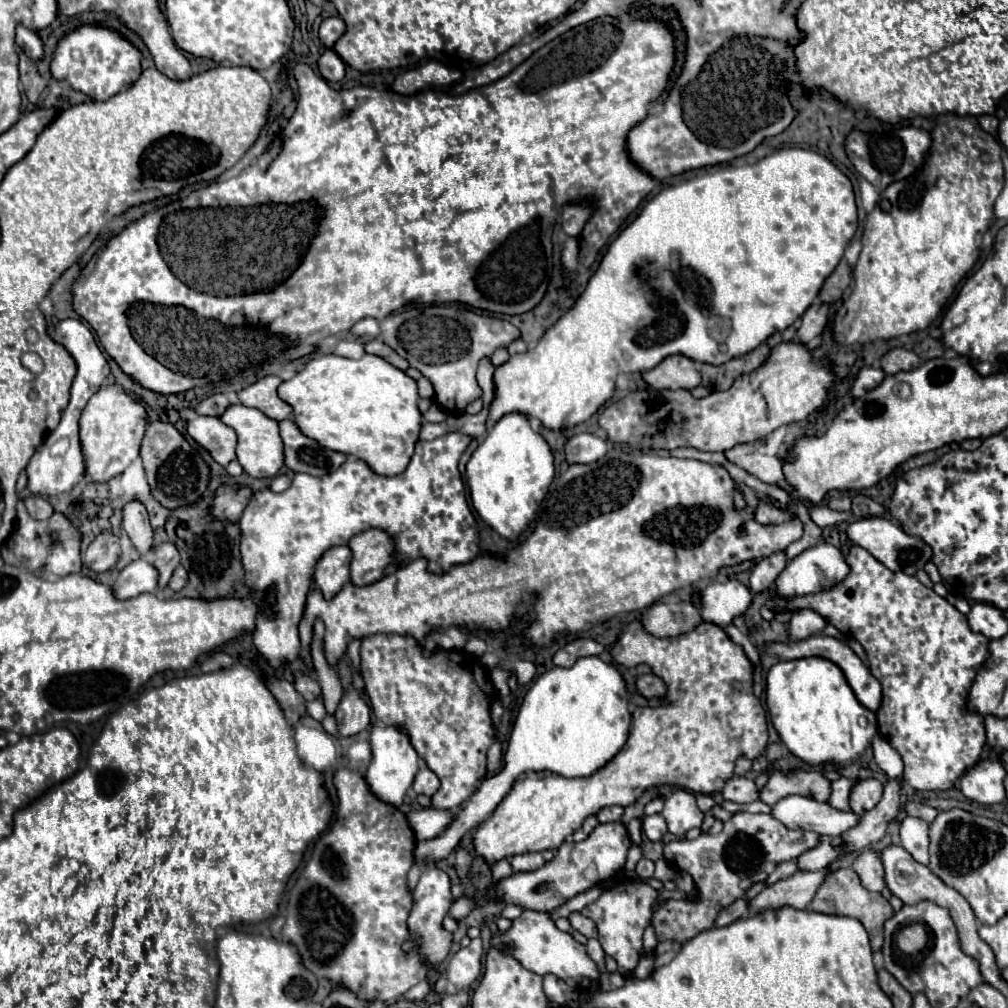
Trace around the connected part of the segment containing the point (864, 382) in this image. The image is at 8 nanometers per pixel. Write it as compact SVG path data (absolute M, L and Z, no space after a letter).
M871 367L861 369L859 375L857 375L857 379L855 379L855 383L853 383L853 389L851 389L853 397L855 399L863 397L863 393L875 389L883 381L883 377L885 377L885 373L881 369L871 369Z

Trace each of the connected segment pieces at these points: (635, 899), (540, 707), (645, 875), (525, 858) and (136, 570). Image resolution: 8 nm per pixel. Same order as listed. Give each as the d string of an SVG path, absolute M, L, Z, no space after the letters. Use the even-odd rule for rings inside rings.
M627 881L627 883L619 883L611 889L605 889L603 895L587 905L581 915L593 919L597 923L599 929L599 941L601 947L607 955L611 955L617 965L619 965L619 973L623 977L631 977L633 969L637 967L639 959L641 959L641 951L643 951L643 931L651 921L651 905L657 899L657 891L653 887L649 887L647 883L637 883L637 881Z
M581 657L573 667L553 667L551 671L543 673L533 687L527 691L517 721L513 725L513 733L509 739L509 749L505 753L505 767L497 775L489 775L479 785L477 793L467 801L467 805L457 813L457 819L447 827L447 831L441 837L435 837L431 841L417 841L415 845L415 859L417 861L439 861L445 859L455 845L461 841L461 837L469 831L473 831L485 815L493 813L495 807L501 803L501 799L509 793L509 789L515 783L515 777L525 771L553 771L563 777L589 777L595 771L599 771L627 741L631 715L629 715L629 695L625 689L625 681L619 675L619 671L613 665L603 663L599 657Z
M641 859L635 867L635 873L641 877L641 879L651 879L653 877L653 869L655 869L655 863L651 859Z
M537 851L537 853L521 853L511 857L513 871L535 871L547 861L553 859L553 851Z
M137 559L119 571L111 589L117 599L131 599L141 593L153 593L157 587L157 569L145 559Z

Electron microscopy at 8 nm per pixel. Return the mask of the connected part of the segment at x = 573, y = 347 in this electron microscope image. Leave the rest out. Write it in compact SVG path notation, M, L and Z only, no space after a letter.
M785 145L769 153L761 149L761 159L755 161L753 165L725 167L715 173L707 173L681 184L678 180L665 181L667 179L662 182L664 185L661 193L655 195L643 207L639 217L629 227L625 227L619 233L619 237L609 245L607 253L601 259L599 269L595 271L593 279L589 279L589 285L585 293L577 299L575 307L567 315L563 315L545 333L545 337L541 337L541 341L537 343L533 351L511 355L509 361L505 361L503 365L495 369L495 377L493 377L495 397L489 405L487 427L493 427L495 421L499 421L507 413L523 413L527 417L539 419L545 429L553 429L553 431L571 429L579 423L585 423L589 417L593 417L599 411L599 407L613 395L613 381L615 381L615 375L621 371L631 373L631 371L653 369L669 355L685 355L697 363L723 365L735 357L743 357L743 353L751 353L751 349L759 347L775 331L783 331L789 325L793 325L807 311L807 307L817 299L819 289L823 287L825 279L833 273L833 269L841 261L845 247L849 245L851 237L857 231L857 205L855 205L855 193L853 193L851 181L829 159L809 149L785 147Z

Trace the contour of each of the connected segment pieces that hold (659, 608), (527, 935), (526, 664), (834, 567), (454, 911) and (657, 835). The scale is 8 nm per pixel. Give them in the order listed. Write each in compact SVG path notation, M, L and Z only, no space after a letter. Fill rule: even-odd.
M689 601L679 603L657 603L641 613L639 621L643 629L655 637L675 637L681 633L689 633L703 619L699 609Z
M525 909L521 913L521 917L517 917L513 921L513 925L511 925L509 931L505 931L505 933L499 931L493 937L493 945L513 945L511 955L525 969L529 969L529 971L533 971L537 975L553 973L555 977L563 979L573 989L577 989L579 985L583 985L585 979L587 981L599 981L599 969L589 959L585 947L581 943L577 943L569 933L559 931L547 913L539 913L539 911Z
M515 661L515 675L519 683L525 685L535 677L535 665L531 661Z
M821 543L803 551L801 555L797 555L787 563L783 573L775 579L775 595L783 599L793 599L799 595L819 593L823 589L831 589L835 583L839 585L847 577L847 573L849 573L849 565L845 563L843 553L829 543Z
M463 895L463 897L459 897L459 899L455 899L455 901L451 903L451 907L449 907L449 917L453 917L455 921L461 921L461 919L465 919L465 917L473 911L473 907L475 907L475 901L473 901L471 897Z
M649 815L643 817L643 833L649 841L661 841L661 837L667 833L667 823L661 815Z

